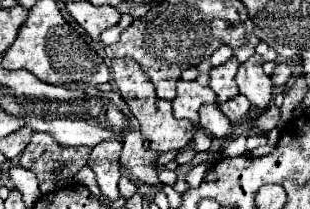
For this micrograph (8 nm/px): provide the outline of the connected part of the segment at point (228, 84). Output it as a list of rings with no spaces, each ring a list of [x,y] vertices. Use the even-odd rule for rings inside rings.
[[[231,57],[225,65],[219,65],[219,67],[211,69],[209,87],[215,91],[219,105],[229,101],[229,99],[233,99],[235,95],[239,95],[237,83],[235,83],[237,69],[239,69],[239,61],[235,57]]]

